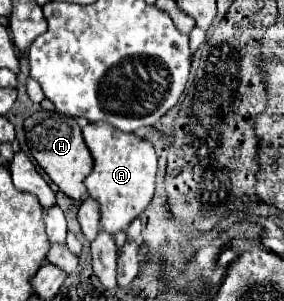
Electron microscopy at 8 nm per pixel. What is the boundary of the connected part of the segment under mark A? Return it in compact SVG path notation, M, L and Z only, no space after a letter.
M88 123L82 133L94 159L92 173L84 179L84 185L88 189L88 197L100 203L102 229L110 235L116 235L128 229L128 225L148 207L154 195L156 153L148 141L132 133L120 133L110 125Z

